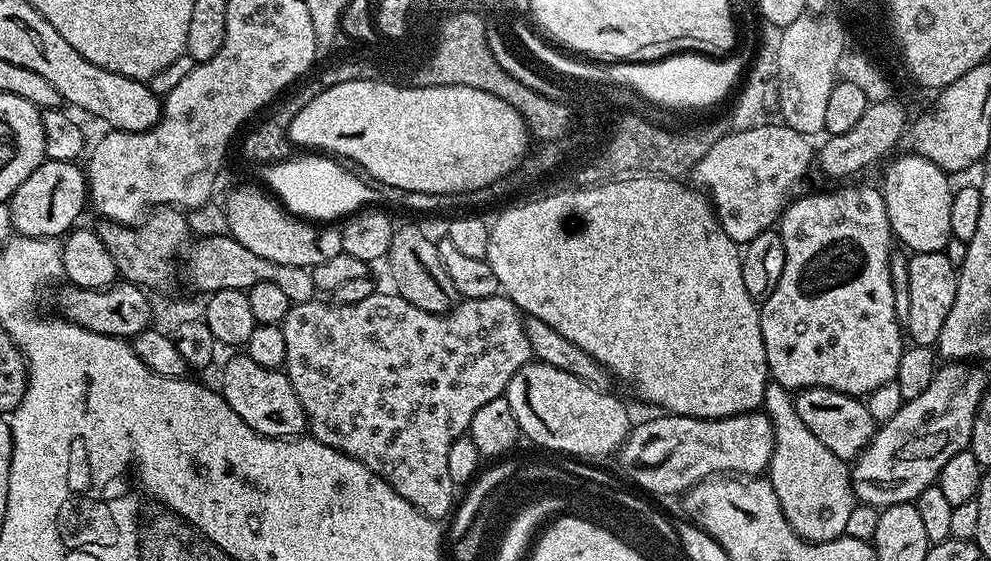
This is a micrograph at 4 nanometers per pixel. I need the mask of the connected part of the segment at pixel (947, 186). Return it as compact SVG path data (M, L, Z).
M907 155L895 157L897 160L885 170L884 184L882 183L886 214L893 237L899 243L901 240L909 253L942 252L952 239L950 202L954 184L948 181L951 180L949 173L944 172L925 156Z

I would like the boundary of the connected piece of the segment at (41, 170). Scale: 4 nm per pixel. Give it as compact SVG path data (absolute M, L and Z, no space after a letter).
M45 159L34 174L14 190L12 199L7 201L8 213L16 231L23 236L60 238L77 227L76 219L83 214L89 196L86 172L79 163Z

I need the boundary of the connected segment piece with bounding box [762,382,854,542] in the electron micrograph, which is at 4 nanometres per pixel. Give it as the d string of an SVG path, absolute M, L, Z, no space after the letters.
M775 382L765 383L762 408L772 420L776 435L767 475L778 494L786 522L790 522L803 540L837 540L845 535L846 522L854 505L849 465L830 454L830 450L826 450L826 446L806 430L802 418L798 418L796 401L789 389Z

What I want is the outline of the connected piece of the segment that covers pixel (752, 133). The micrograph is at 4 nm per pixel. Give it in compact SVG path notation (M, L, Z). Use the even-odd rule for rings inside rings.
M769 122L741 132L732 130L721 135L710 147L709 153L694 165L690 171L690 180L692 178L691 183L699 186L710 197L722 230L726 230L728 237L737 246L743 246L758 238L758 234L769 231L779 221L790 203L790 197L793 195L791 192L803 182L808 167L811 164L813 167L812 144L813 141L809 137L803 136L798 130L783 122Z

